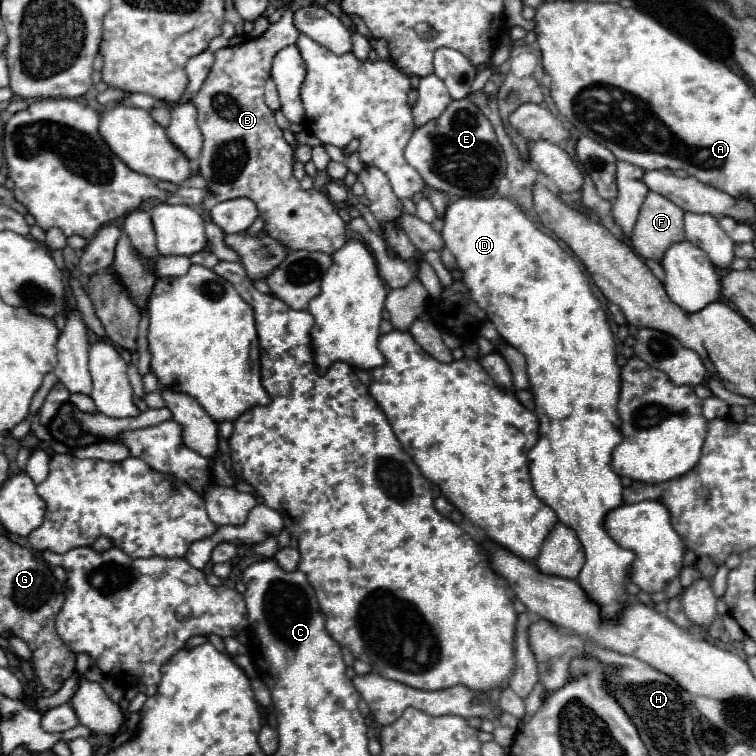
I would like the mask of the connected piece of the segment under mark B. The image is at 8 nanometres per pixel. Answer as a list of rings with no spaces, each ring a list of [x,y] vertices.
[[[293,12],[267,28],[259,38],[249,38],[243,44],[227,46],[215,52],[215,64],[195,94],[199,130],[203,134],[203,154],[199,174],[207,180],[217,200],[251,198],[257,204],[259,216],[265,218],[265,230],[275,240],[281,240],[291,250],[321,250],[337,252],[346,242],[347,230],[357,232],[369,244],[375,256],[379,276],[389,288],[403,288],[413,280],[411,266],[401,258],[391,258],[387,244],[375,234],[362,217],[343,222],[321,190],[301,190],[293,176],[293,148],[285,142],[281,128],[275,124],[273,110],[265,104],[263,86],[271,72],[271,62],[279,50],[295,44],[299,30],[293,24]]]

